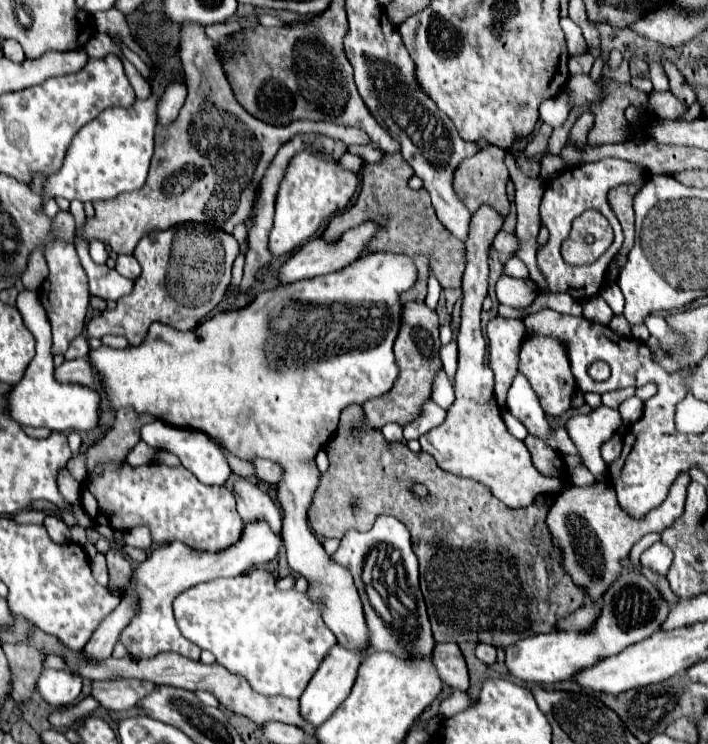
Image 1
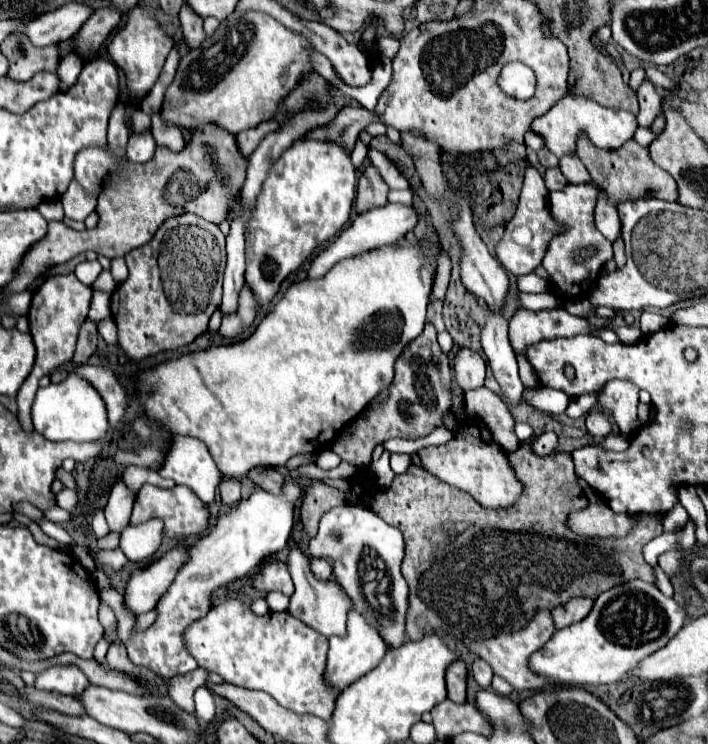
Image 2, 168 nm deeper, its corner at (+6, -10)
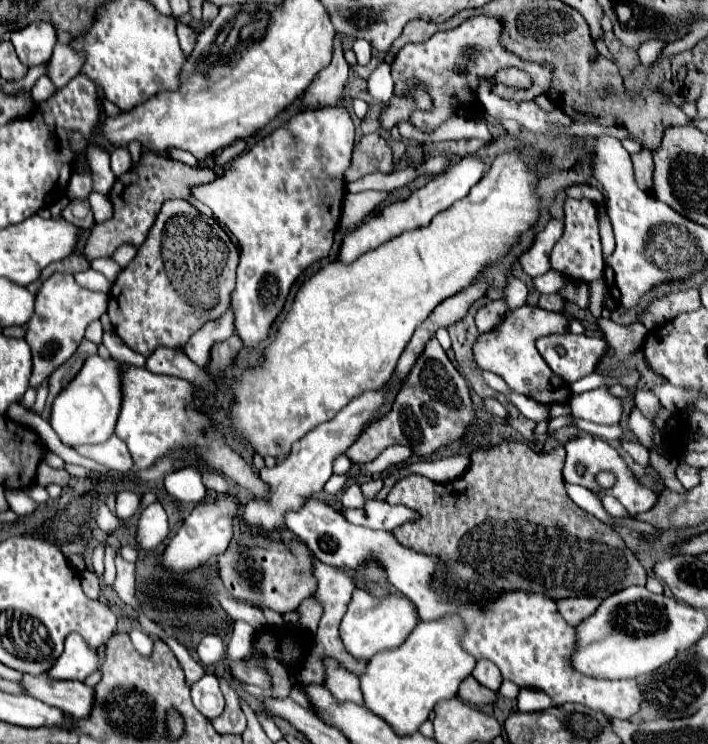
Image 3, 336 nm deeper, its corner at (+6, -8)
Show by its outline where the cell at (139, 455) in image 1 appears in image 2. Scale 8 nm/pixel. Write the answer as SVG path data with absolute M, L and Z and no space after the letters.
M120 479L114 485L114 489L112 489L110 497L108 497L108 503L104 507L104 513L106 513L106 521L108 521L110 531L118 531L120 533L128 525L130 503L134 503L134 493Z

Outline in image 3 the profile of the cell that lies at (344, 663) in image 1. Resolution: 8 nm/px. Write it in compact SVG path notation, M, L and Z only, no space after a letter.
M358 589L352 597L348 613L340 623L340 637L348 653L356 659L370 659L384 649L394 649L406 641L410 631L416 627L418 615L416 607L410 599L402 597L400 593L388 593L386 597L374 597L362 589Z

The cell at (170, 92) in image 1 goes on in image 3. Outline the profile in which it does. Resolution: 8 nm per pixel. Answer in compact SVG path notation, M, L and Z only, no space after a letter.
M114 149L110 153L110 169L116 177L126 173L130 169L130 153L128 149Z

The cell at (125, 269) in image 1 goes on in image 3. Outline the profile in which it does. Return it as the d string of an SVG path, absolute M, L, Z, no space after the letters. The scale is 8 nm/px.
M120 245L118 249L116 249L116 253L112 255L112 259L120 265L120 267L126 267L130 261L132 261L132 257L136 255L136 247L134 245Z

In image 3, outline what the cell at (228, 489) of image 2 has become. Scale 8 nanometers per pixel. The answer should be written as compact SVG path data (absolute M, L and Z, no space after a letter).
M204 473L202 475L202 481L206 485L206 489L212 489L212 491L218 491L218 493L228 493L230 487L226 483L226 479L218 473Z

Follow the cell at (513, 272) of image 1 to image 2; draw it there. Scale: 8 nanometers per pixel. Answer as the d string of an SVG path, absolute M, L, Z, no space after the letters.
M534 273L520 275L518 277L518 289L528 291L528 293L542 293L542 291L546 291L546 281Z

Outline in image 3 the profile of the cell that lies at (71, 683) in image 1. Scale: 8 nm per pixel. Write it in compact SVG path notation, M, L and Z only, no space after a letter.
M70 633L64 641L64 653L54 663L54 667L48 671L54 679L72 679L72 681L84 681L90 673L98 669L98 653L94 647L90 647L78 633Z

